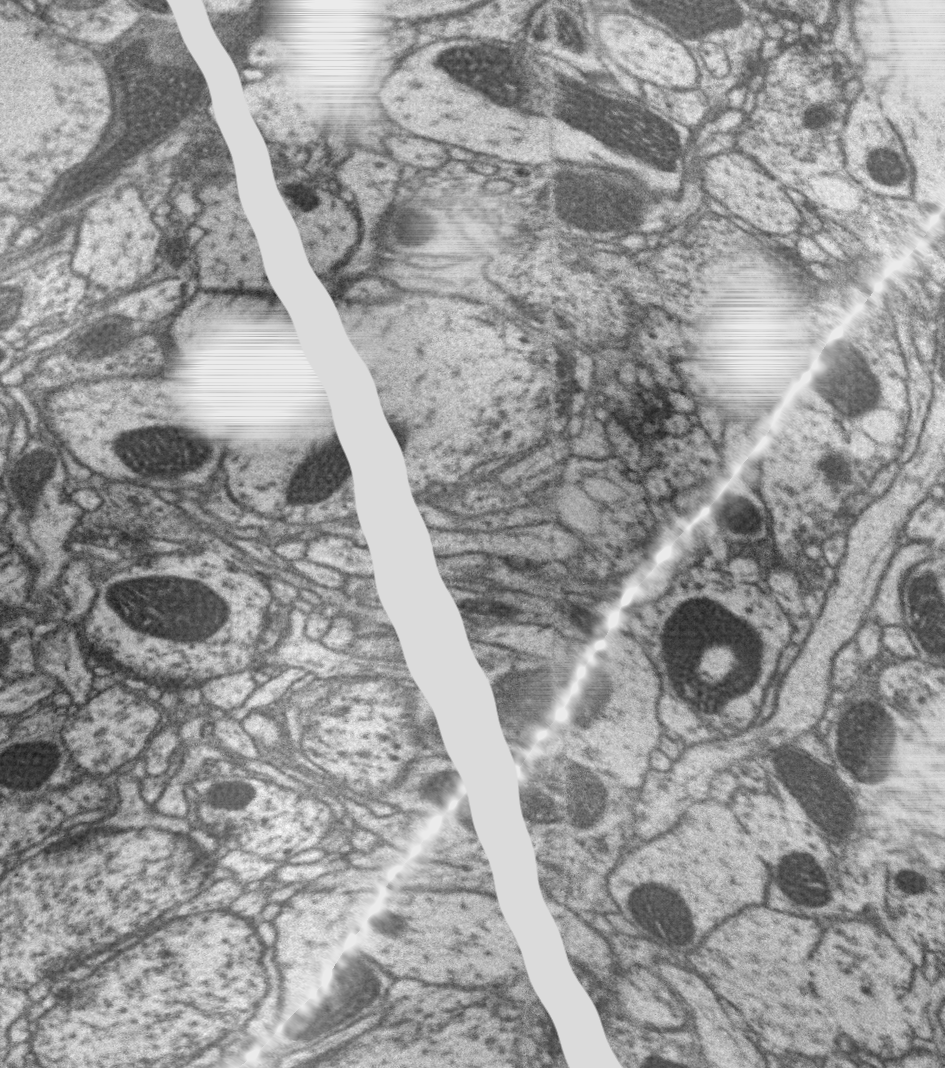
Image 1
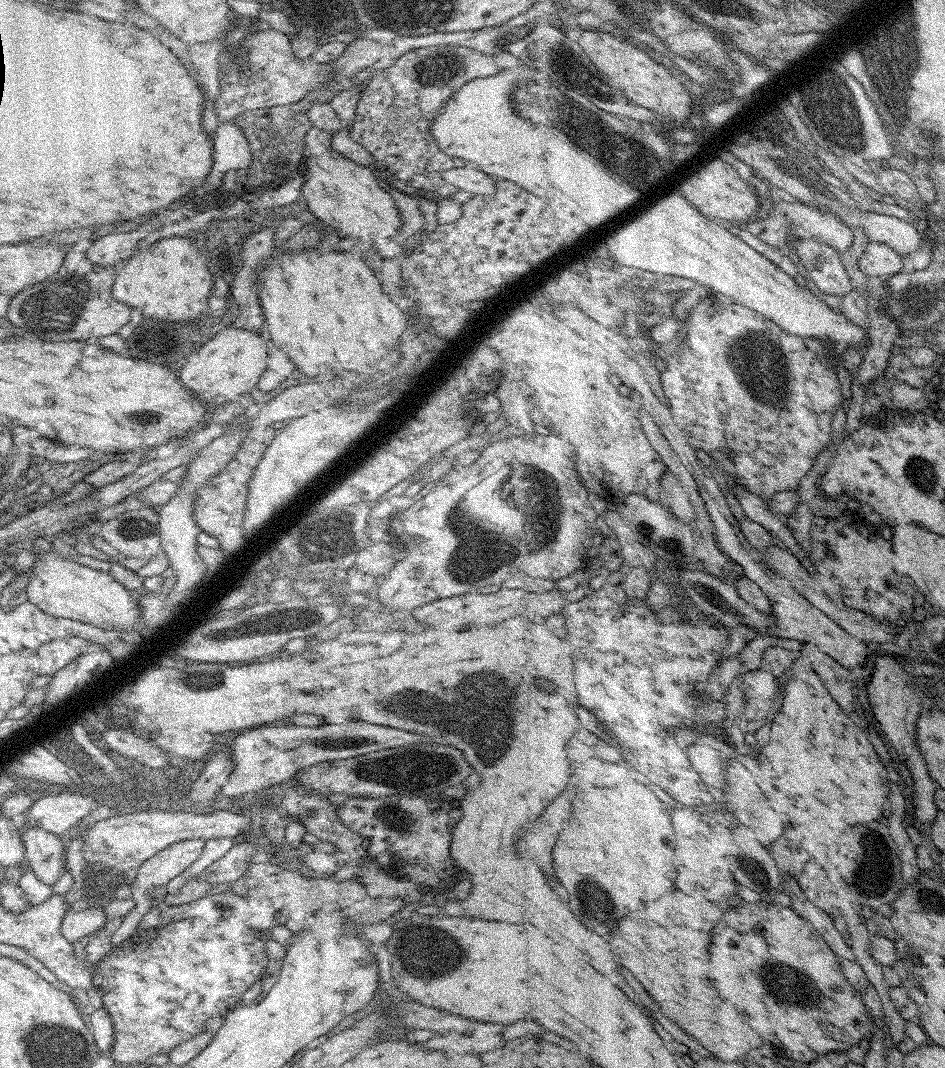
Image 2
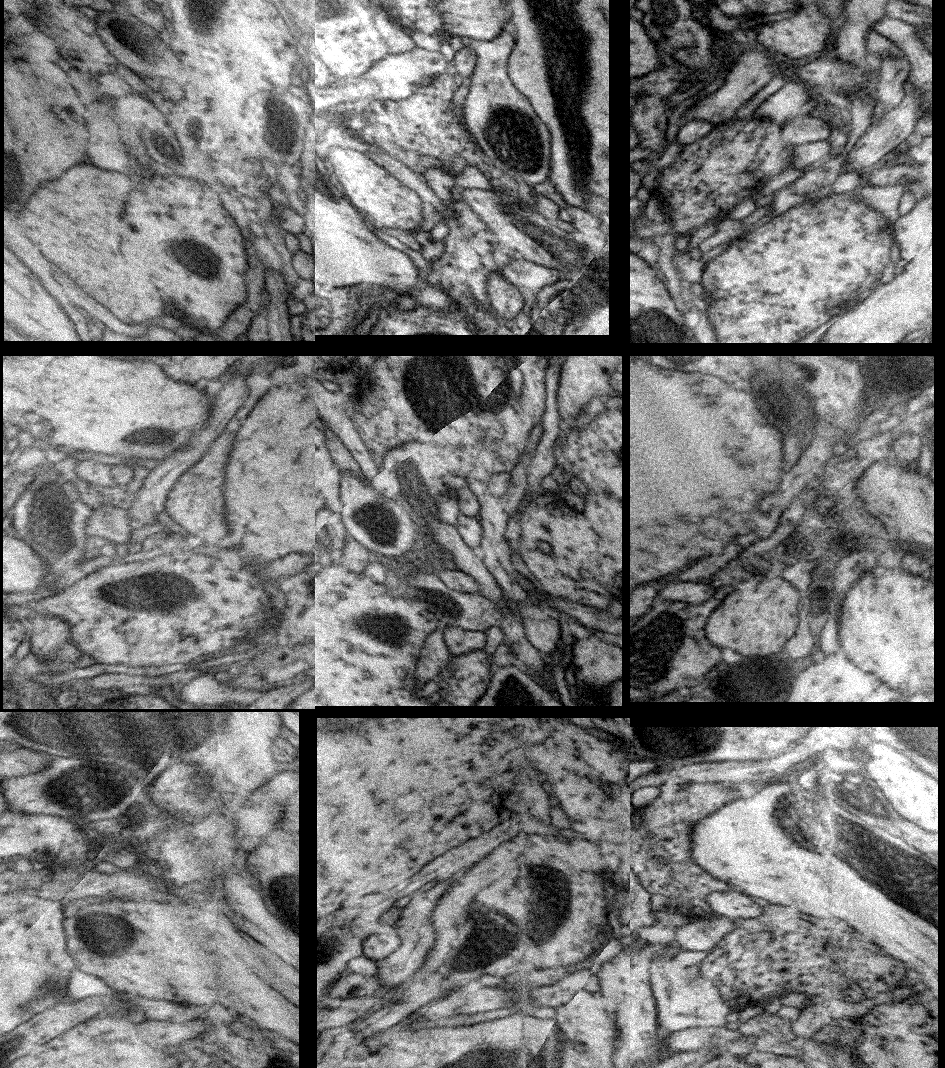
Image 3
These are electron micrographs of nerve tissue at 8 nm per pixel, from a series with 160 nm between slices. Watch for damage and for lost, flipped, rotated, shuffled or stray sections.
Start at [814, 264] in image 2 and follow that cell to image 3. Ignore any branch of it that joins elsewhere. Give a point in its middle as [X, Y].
[507, 300]

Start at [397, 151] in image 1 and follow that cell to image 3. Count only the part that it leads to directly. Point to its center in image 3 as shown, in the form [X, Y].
[733, 903]

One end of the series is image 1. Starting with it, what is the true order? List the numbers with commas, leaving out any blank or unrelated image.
1, 3, 2

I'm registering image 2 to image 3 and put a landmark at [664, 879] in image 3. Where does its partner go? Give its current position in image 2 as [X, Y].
[382, 151]

